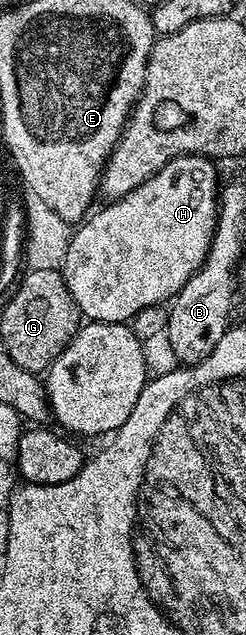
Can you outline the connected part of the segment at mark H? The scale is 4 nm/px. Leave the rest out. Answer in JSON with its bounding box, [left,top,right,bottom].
[61,154,219,324]

